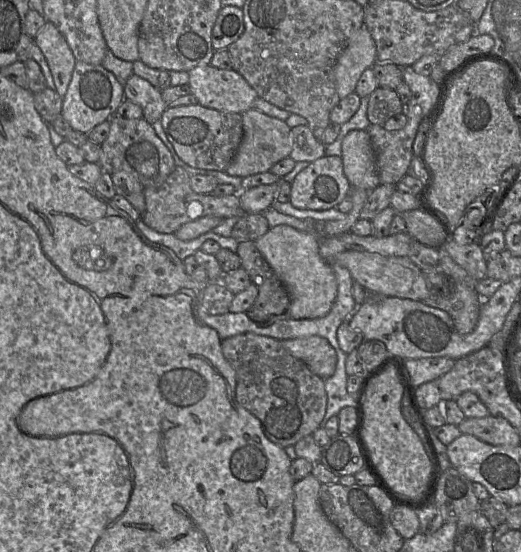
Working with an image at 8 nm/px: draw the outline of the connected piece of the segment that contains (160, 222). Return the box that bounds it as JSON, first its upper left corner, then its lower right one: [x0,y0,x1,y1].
[140,166,246,233]

